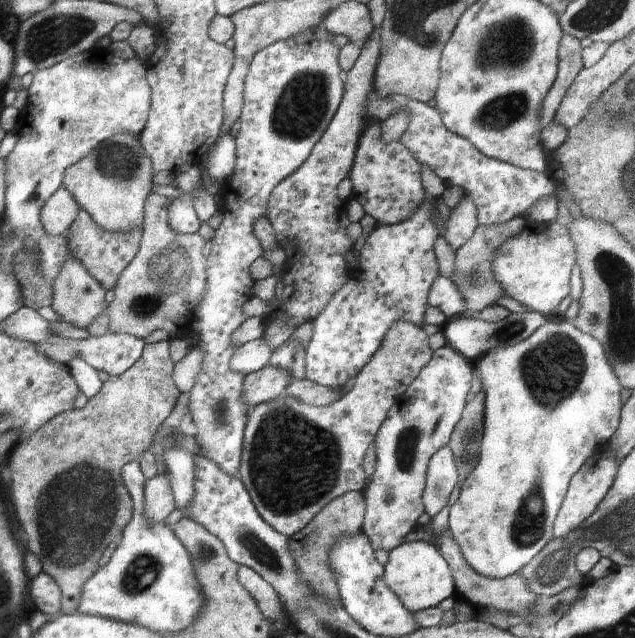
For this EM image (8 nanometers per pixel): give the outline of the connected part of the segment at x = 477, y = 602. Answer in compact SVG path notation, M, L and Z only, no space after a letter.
M446 529L442 534L437 548L452 568L453 576L455 576L457 596L464 599L472 606L484 606L487 609L496 608L497 611L506 611L507 613L511 613L512 616L526 615L533 605L533 602L536 600L537 596L527 589L524 579L518 572L501 579L485 577L474 572L466 564L466 561L460 552L460 547L457 545L457 542L454 540L449 529Z

